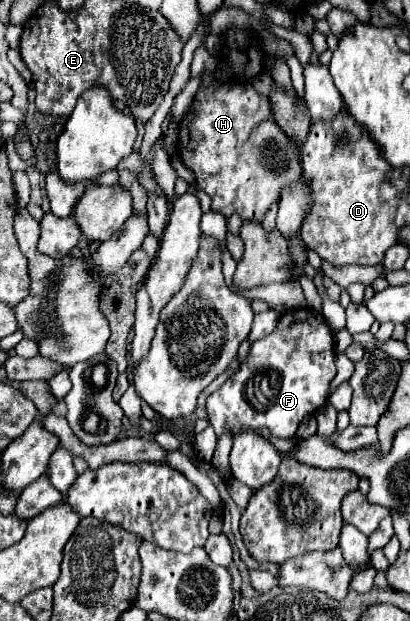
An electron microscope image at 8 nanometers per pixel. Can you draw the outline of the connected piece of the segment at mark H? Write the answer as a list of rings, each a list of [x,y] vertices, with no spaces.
[[[252,83],[202,85],[180,121],[178,149],[182,163],[194,171],[198,189],[210,195],[212,211],[226,217],[240,213],[244,221],[262,223],[282,187],[300,175],[298,143],[276,125],[268,97],[260,95]]]

